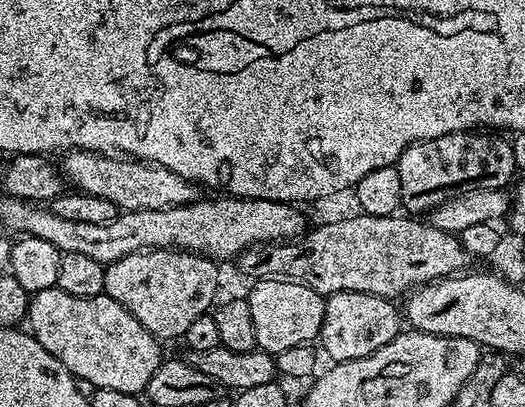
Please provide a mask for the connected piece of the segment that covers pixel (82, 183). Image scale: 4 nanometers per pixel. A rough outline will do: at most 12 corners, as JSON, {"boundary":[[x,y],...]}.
{"boundary":[[70,151],[75,190],[120,211],[195,203],[198,187],[135,157]]}

